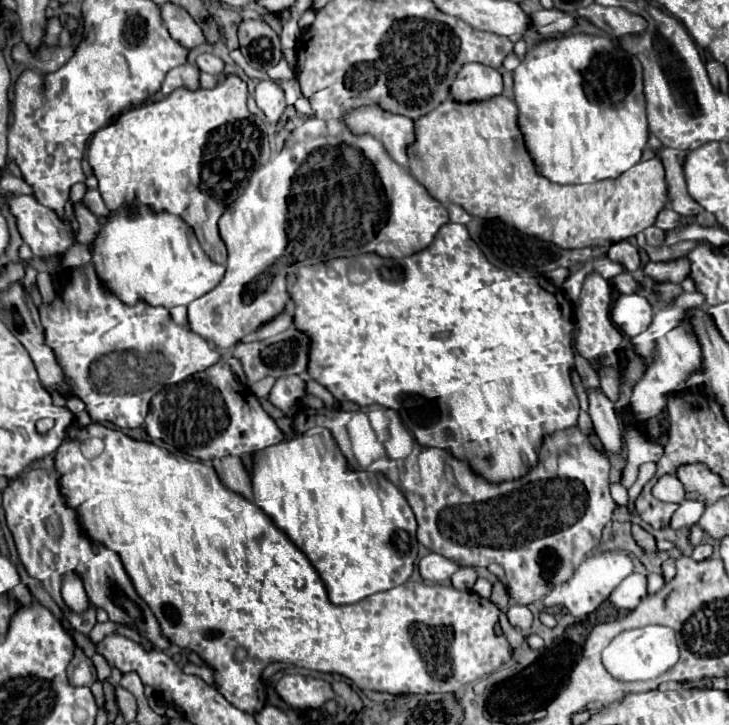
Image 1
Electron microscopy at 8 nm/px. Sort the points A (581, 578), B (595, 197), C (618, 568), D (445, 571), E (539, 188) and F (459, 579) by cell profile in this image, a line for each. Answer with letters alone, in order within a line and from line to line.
A C
B E
D
F

